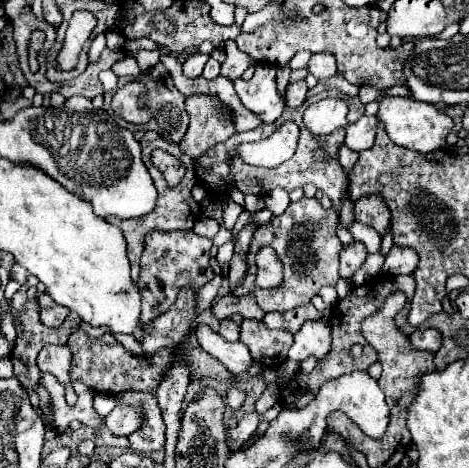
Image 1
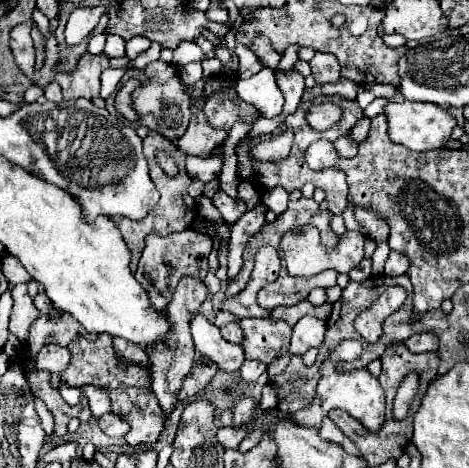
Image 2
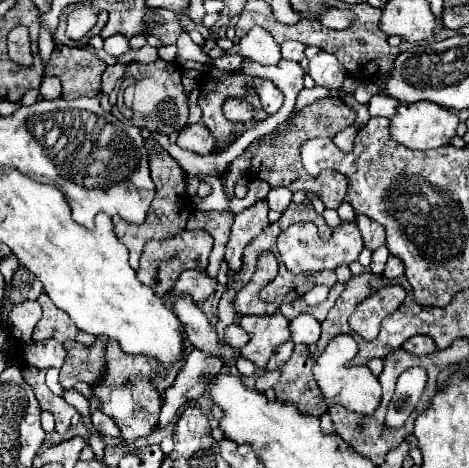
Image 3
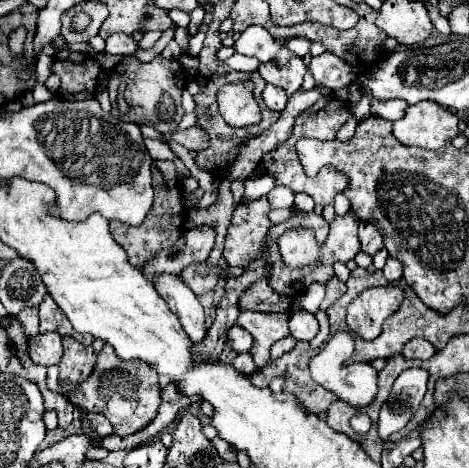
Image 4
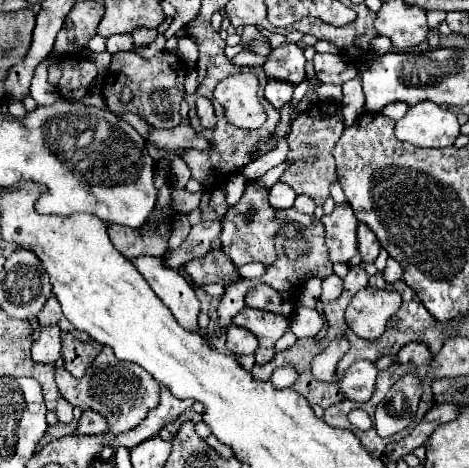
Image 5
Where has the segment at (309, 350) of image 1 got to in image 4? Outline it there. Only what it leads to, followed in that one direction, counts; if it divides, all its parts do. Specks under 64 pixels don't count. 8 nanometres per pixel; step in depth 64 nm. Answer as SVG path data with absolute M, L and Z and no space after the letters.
M298 308L290 314L290 334L296 340L310 342L316 336L316 332L318 332L318 320L312 312Z

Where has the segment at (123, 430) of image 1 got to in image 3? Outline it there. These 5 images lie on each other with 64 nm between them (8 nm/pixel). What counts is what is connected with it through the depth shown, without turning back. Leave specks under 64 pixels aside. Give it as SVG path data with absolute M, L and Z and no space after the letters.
M92 412L92 422L96 426L96 430L102 434L102 436L120 436L120 430L116 428L114 420L104 416L102 412Z

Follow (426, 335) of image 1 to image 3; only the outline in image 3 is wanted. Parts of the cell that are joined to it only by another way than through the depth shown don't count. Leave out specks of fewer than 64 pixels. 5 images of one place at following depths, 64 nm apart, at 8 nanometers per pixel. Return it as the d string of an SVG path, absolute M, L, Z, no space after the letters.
M412 336L410 340L406 340L402 344L402 348L414 356L426 356L426 354L432 354L436 350L436 344L428 336Z

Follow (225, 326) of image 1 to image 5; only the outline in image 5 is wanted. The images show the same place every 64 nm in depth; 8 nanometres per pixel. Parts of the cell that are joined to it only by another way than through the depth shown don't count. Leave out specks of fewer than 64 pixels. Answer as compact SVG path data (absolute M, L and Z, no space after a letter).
M230 324L226 330L226 348L236 356L246 356L258 350L258 340L246 328Z

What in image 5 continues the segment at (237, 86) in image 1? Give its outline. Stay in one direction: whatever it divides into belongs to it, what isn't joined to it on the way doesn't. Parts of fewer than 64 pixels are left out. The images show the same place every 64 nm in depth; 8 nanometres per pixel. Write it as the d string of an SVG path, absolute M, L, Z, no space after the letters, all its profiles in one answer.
M268 80L266 88L264 88L264 96L266 100L274 106L274 108L282 108L286 102L290 102L294 92L294 84L286 82L286 80Z

